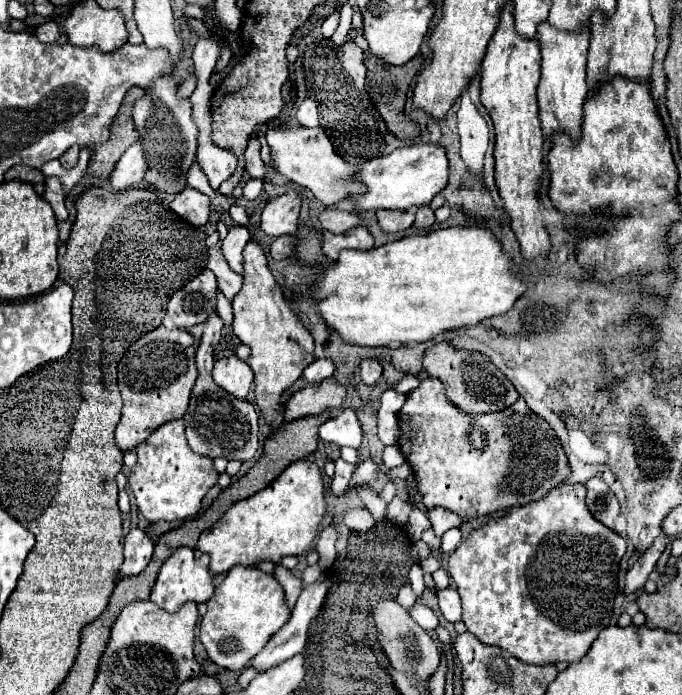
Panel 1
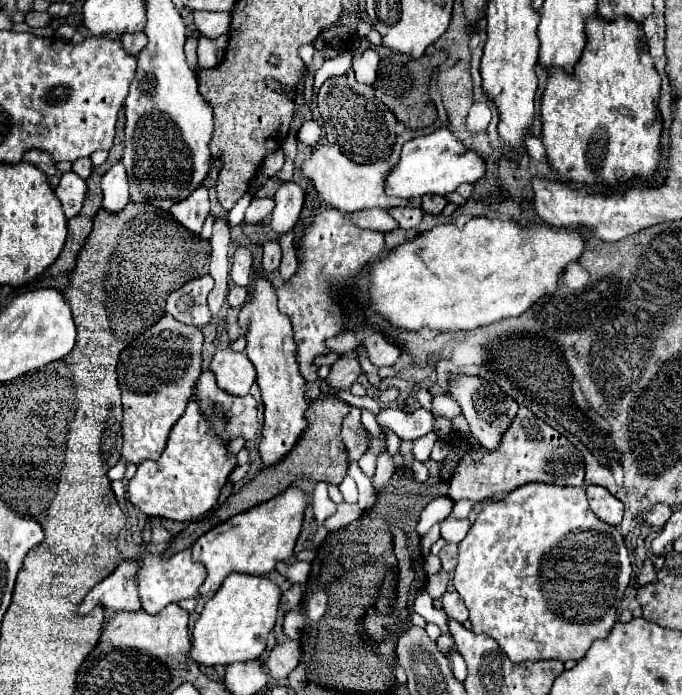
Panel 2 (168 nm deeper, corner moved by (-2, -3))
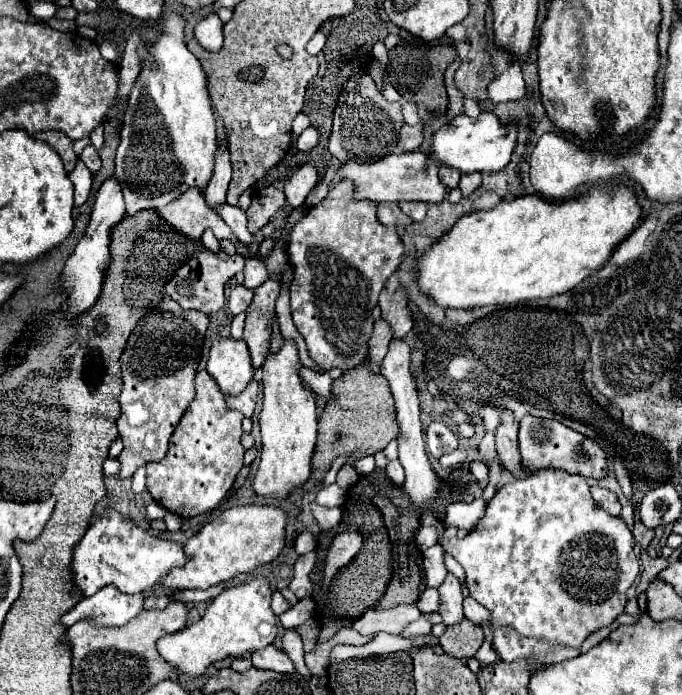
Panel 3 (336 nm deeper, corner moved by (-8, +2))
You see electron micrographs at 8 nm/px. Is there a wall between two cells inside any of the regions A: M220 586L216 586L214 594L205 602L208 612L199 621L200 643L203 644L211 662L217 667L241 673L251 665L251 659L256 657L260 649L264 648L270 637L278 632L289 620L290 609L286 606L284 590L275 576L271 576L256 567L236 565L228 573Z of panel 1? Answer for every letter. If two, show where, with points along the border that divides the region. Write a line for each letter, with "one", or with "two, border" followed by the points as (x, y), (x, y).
A: one

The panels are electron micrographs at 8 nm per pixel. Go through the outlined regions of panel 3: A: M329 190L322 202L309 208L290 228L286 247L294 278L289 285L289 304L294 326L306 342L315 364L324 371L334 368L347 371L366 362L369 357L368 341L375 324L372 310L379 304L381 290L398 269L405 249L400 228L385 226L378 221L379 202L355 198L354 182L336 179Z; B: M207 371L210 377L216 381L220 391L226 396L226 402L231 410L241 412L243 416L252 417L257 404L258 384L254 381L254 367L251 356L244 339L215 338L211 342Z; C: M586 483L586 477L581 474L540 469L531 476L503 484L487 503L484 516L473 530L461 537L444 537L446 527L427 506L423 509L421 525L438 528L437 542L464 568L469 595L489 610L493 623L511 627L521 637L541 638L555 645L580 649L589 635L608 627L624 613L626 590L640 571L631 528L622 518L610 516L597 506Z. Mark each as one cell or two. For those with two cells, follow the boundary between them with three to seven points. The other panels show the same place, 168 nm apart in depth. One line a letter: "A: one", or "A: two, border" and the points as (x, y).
A: one
B: two, border (252, 378), (241, 392), (226, 396)
C: one

